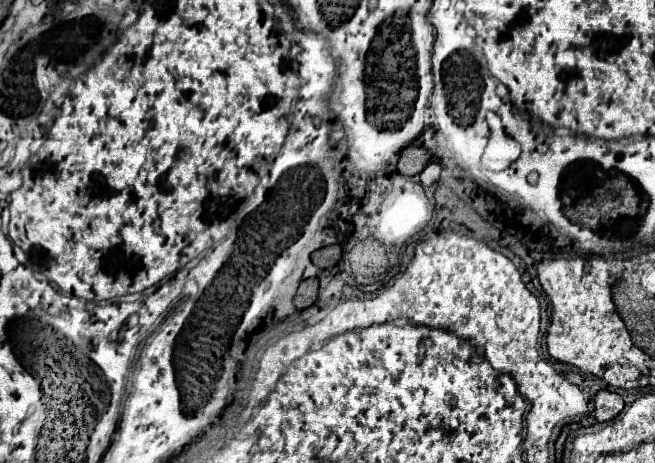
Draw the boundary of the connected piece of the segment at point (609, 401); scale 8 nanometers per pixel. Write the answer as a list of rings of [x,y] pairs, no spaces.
[[[609,390],[597,392],[597,396],[595,396],[595,412],[593,412],[597,422],[609,422],[621,410],[623,410],[623,400],[621,400],[619,394],[609,392]]]

